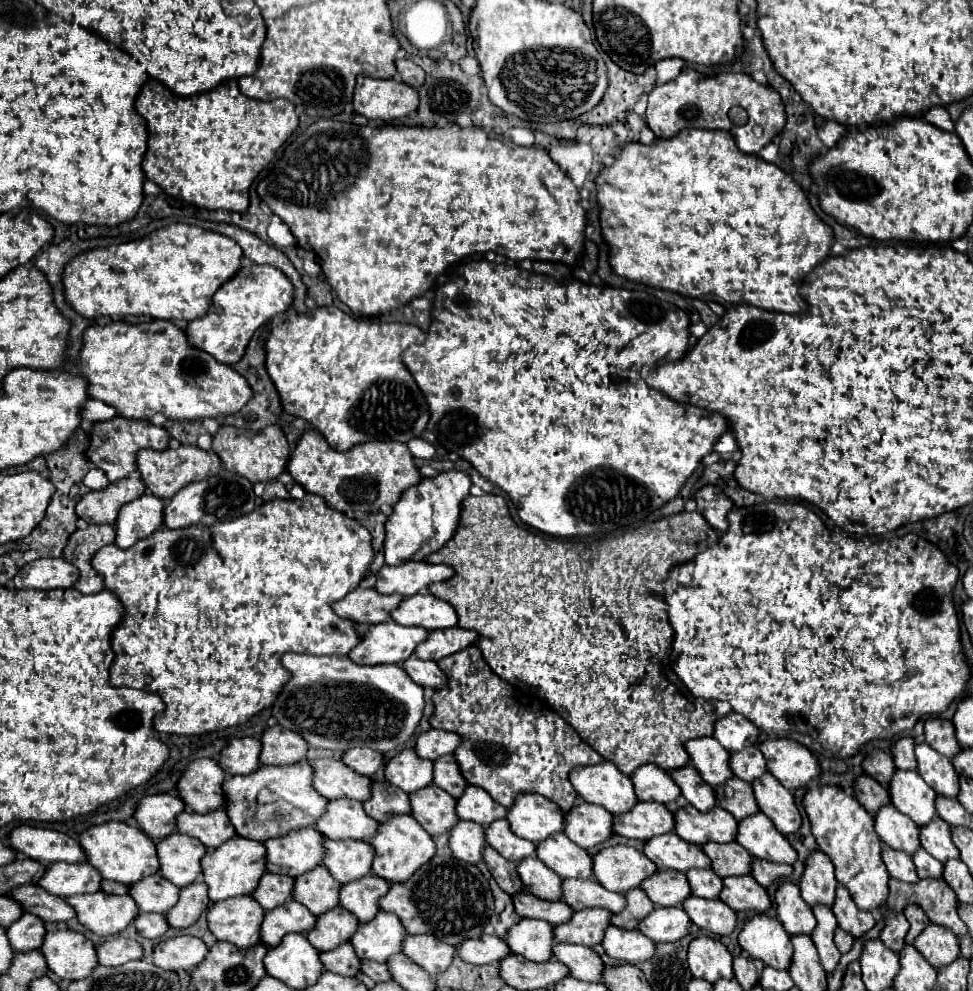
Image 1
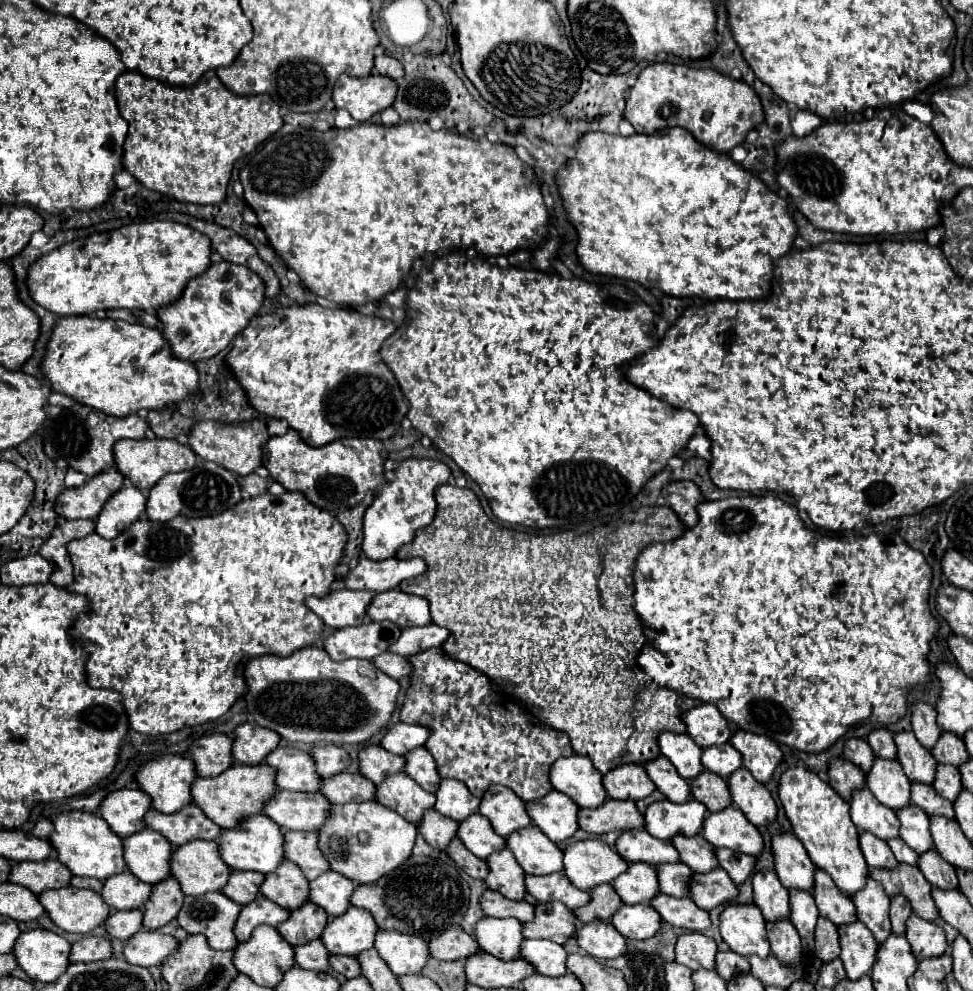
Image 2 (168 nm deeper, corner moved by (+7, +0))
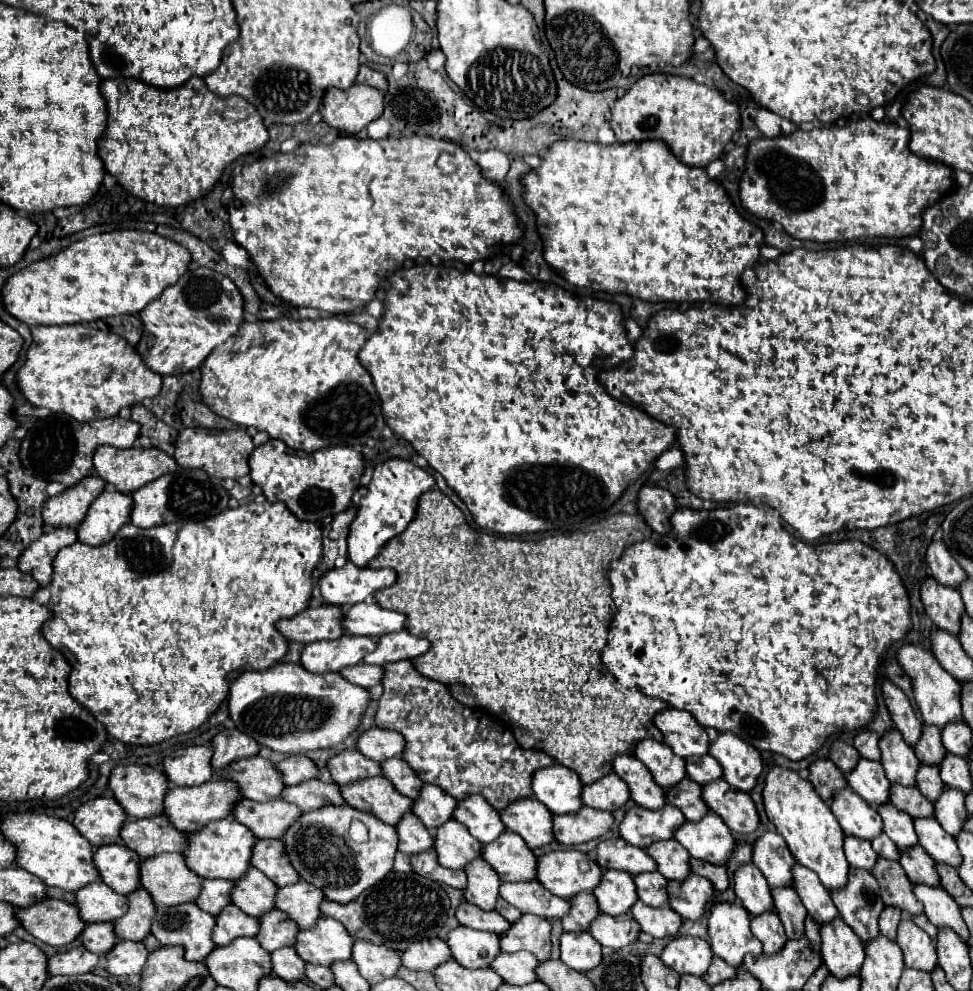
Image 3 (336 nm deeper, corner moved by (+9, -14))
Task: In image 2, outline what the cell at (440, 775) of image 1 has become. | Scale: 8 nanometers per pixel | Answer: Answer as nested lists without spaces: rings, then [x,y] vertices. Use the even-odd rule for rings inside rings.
[[[417,748],[413,752],[407,752],[405,756],[405,774],[409,774],[423,790],[437,792],[441,776],[437,774],[437,764],[425,748]]]

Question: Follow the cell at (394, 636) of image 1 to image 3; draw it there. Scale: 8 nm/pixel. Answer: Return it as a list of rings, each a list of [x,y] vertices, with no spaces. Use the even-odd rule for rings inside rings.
[[[343,636],[339,640],[311,642],[301,654],[301,664],[309,672],[341,672],[345,666],[355,666],[377,648],[377,640],[367,636]]]

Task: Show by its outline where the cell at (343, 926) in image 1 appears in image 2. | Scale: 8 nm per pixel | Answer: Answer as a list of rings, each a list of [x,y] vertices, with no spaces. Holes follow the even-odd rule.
[[[305,902],[301,908],[291,910],[289,912],[289,920],[281,922],[277,926],[277,932],[291,944],[291,946],[299,946],[305,944],[309,940],[315,940],[321,936],[323,926],[327,924],[327,914],[321,912],[321,908],[317,908],[315,904]]]

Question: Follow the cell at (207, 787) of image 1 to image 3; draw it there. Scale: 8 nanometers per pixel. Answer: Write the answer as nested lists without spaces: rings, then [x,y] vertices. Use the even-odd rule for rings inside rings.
[[[117,766],[111,772],[109,788],[129,818],[153,818],[163,814],[169,778],[153,766]]]

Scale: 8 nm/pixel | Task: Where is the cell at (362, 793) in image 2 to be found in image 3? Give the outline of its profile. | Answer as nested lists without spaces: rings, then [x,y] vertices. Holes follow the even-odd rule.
[[[321,780],[303,782],[299,786],[287,786],[287,790],[283,792],[283,798],[299,806],[303,812],[321,810],[323,806],[343,806],[345,804],[339,786],[335,782],[325,784]]]

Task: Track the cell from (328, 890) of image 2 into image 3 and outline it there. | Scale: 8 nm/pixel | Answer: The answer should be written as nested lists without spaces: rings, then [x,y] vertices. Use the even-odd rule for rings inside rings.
[[[301,880],[297,884],[291,884],[279,890],[277,908],[289,914],[299,924],[299,928],[311,930],[321,918],[319,906],[323,900],[325,900],[323,890]]]

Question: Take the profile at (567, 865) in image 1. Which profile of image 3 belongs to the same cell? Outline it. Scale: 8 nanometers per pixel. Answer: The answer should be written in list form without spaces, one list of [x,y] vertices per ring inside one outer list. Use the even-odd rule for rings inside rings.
[[[505,832],[499,840],[483,846],[483,858],[499,872],[503,882],[533,882],[537,856],[517,834]]]

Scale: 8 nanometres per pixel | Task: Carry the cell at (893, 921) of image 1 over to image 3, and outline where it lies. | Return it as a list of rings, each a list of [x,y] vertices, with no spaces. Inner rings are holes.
[[[851,868],[849,884],[843,890],[835,890],[831,894],[839,916],[863,942],[879,936],[879,916],[885,904],[879,894],[879,884],[871,872]]]

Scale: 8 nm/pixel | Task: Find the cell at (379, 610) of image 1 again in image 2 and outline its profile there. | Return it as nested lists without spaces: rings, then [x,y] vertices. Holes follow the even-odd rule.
[[[335,590],[323,598],[307,598],[305,606],[315,612],[325,626],[345,628],[359,626],[367,622],[367,606],[373,598],[373,592],[359,590]]]

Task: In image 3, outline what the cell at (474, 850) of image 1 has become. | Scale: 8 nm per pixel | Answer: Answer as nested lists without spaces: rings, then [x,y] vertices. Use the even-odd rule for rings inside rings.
[[[407,814],[399,822],[399,850],[407,854],[421,854],[425,850],[431,850],[435,846],[435,836],[419,822],[415,814]]]

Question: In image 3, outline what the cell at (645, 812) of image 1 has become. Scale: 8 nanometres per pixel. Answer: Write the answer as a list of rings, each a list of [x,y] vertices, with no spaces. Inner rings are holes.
[[[583,806],[577,814],[555,816],[555,838],[565,846],[601,838],[613,826],[613,814]]]

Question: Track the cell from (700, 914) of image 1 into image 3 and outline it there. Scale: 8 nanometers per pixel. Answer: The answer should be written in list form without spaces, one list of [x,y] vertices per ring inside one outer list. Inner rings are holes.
[[[637,902],[631,908],[633,918],[643,926],[643,932],[651,934],[653,938],[675,938],[679,930],[683,928],[683,918],[671,910],[669,906],[663,908],[651,908],[643,902]]]

